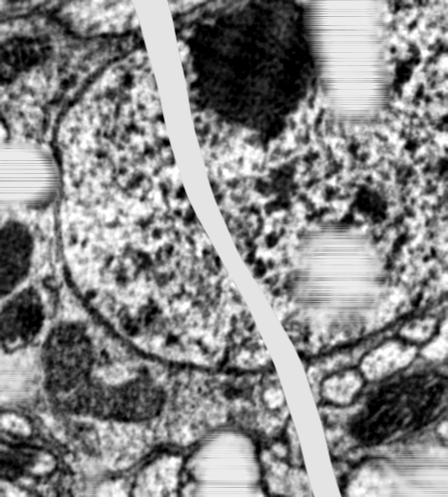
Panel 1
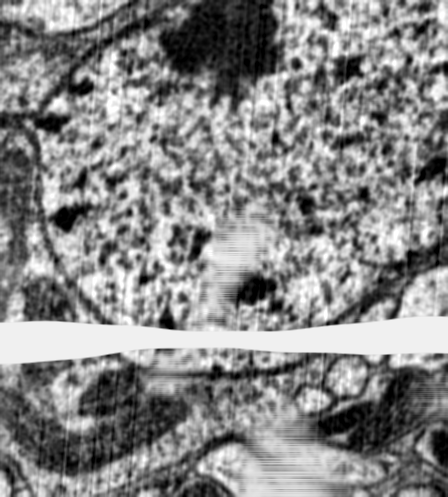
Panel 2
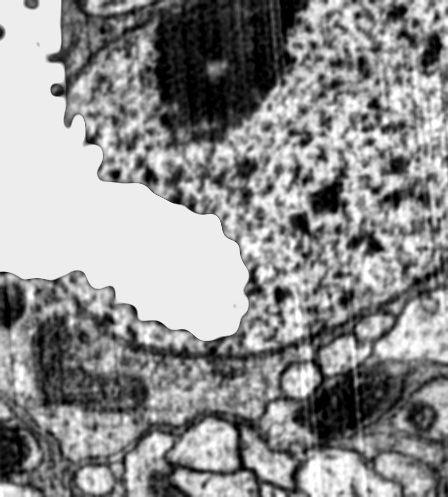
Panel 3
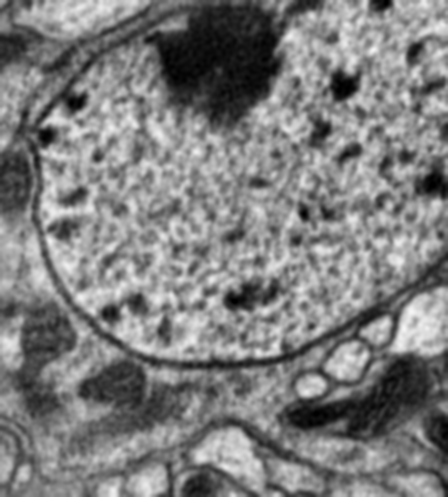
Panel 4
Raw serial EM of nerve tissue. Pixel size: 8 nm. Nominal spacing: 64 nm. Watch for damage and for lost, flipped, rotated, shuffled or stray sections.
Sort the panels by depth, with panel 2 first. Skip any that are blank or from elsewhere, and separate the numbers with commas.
2, 4, 1, 3

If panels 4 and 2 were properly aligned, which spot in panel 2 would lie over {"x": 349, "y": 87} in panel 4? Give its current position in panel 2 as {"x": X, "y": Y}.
{"x": 350, "y": 71}

